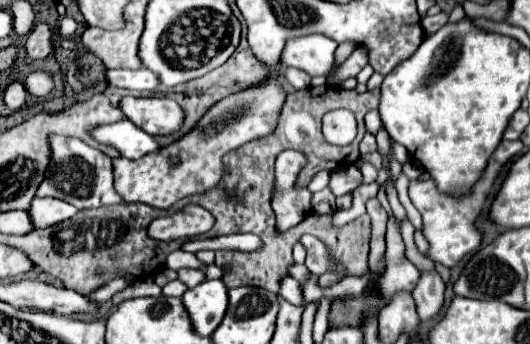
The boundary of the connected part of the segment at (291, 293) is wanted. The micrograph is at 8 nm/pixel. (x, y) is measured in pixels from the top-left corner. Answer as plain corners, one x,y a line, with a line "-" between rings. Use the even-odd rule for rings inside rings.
283,276
283,278
279,280
279,294
281,294
283,298
287,298
287,302
291,302
291,304
295,304
295,306
305,304
305,302
303,302
303,296
301,296
301,286
299,286
297,280
291,278
291,276

